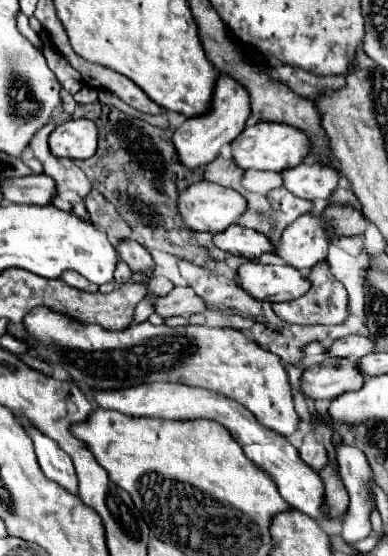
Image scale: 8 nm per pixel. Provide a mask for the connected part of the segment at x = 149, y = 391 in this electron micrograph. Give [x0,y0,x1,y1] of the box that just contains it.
[91,383,329,521]

